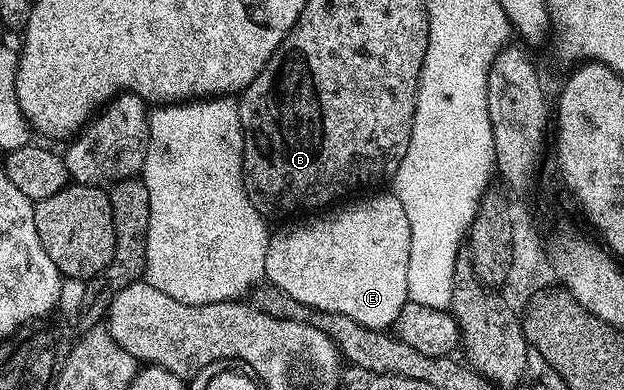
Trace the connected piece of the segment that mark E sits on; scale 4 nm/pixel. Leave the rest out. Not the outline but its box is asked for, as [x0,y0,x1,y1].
[265,192,411,331]

